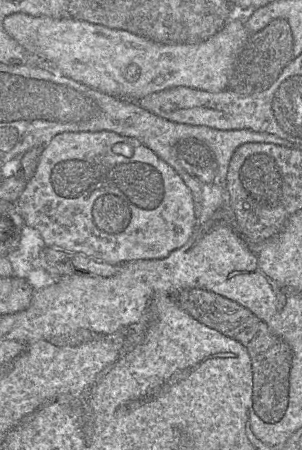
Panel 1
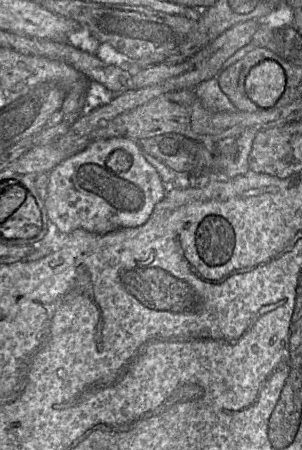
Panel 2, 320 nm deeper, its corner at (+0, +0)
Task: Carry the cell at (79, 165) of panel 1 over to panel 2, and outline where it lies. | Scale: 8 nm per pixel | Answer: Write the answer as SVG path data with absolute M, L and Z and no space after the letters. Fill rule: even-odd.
M124 137L109 138L89 143L48 173L44 208L49 223L65 235L75 229L105 235L120 228L144 224L156 204L165 197L167 189L156 169L145 159L138 141ZM115 150L123 151L130 158L130 165L124 171L113 172L106 165Z

